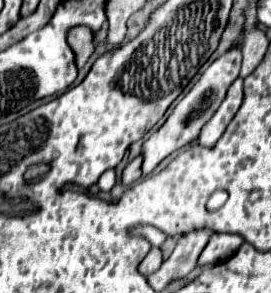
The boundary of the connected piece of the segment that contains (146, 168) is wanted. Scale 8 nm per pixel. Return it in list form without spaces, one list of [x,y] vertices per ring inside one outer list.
[[[232,48],[220,58],[216,58],[200,76],[200,80],[190,88],[190,92],[176,104],[172,114],[166,118],[166,122],[142,144],[142,176],[148,176],[166,156],[170,156],[174,150],[186,146],[188,142],[196,140],[200,134],[200,128],[208,122],[208,118],[214,114],[214,110],[220,106],[228,86],[238,78],[240,74],[240,64],[242,64],[242,54],[240,48]]]

